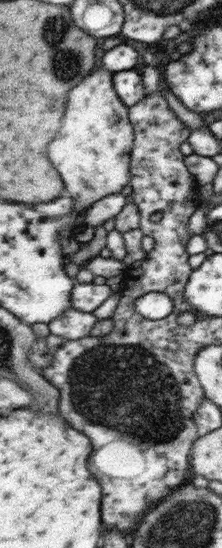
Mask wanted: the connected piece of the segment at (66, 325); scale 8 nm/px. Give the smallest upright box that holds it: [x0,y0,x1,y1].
[48,308,100,340]

